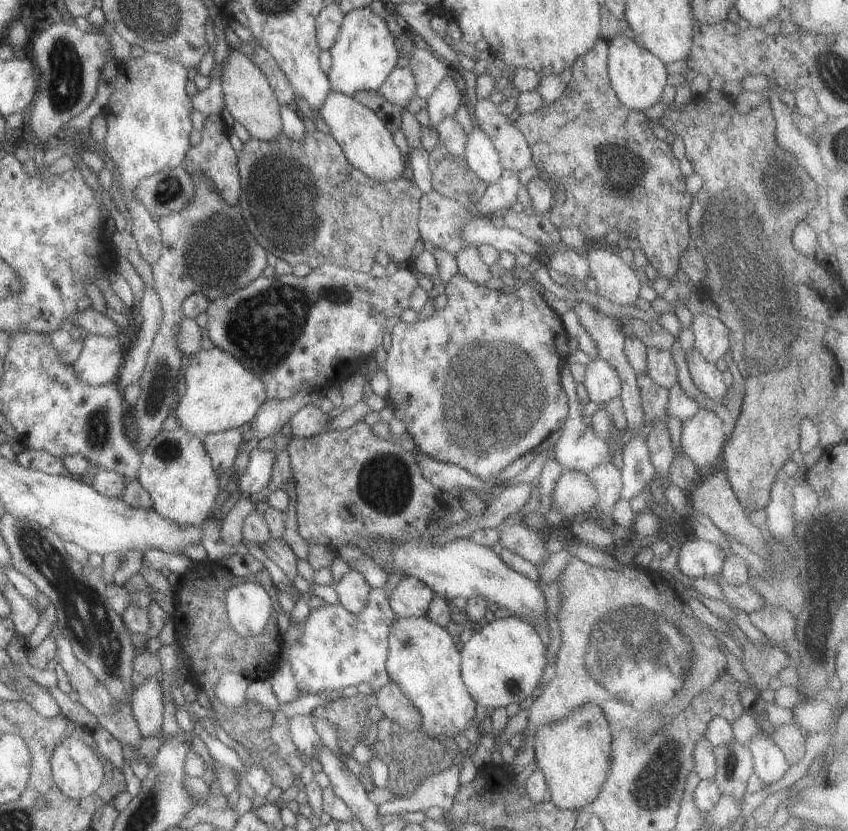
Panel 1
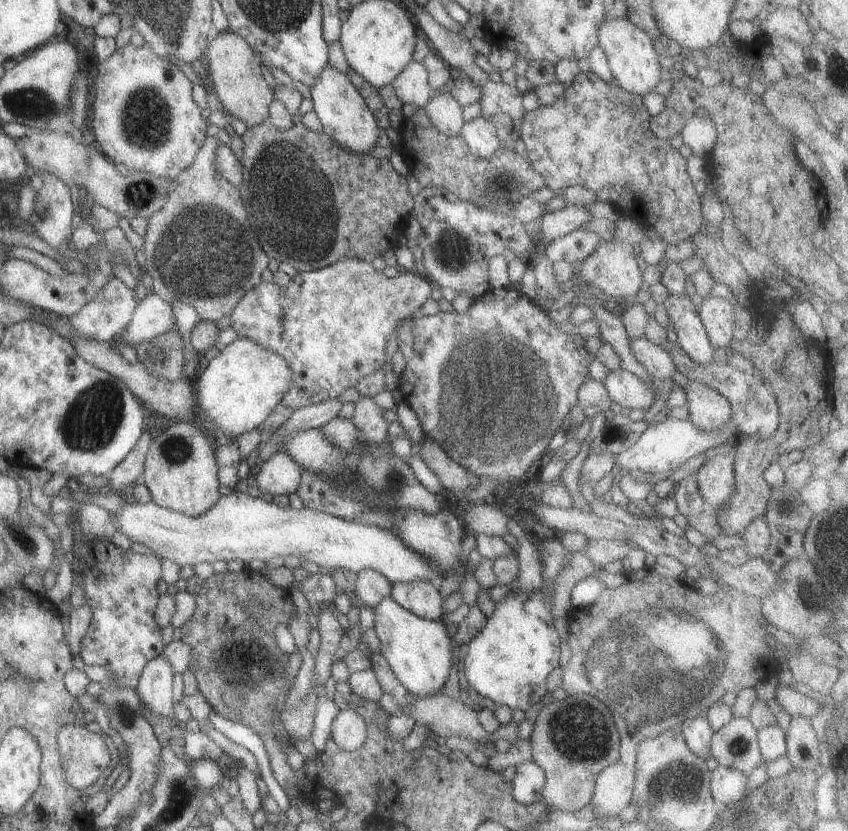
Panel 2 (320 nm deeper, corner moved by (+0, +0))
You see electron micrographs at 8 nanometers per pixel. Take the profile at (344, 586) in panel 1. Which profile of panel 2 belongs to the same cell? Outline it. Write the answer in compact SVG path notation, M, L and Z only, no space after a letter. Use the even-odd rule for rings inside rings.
M361 569L355 575L354 601L366 607L374 607L380 600L390 596L392 582L373 569Z

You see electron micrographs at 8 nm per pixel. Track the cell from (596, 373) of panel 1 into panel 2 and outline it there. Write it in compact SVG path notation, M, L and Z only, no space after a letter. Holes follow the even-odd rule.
M621 368L609 372L602 383L610 398L610 402L616 402L621 407L646 411L655 400L653 390L651 390L640 378L637 378L634 374L624 371Z

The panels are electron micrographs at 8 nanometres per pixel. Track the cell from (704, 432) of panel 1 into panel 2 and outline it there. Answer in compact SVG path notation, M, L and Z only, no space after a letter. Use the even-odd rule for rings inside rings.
M687 381L683 389L688 408L688 419L693 426L702 431L720 429L730 418L729 401L704 384Z

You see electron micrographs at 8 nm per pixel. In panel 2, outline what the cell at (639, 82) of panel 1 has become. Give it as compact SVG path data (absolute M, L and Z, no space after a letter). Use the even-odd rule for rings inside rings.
M627 17L611 18L610 20L604 18L596 31L597 45L603 51L608 69L617 86L625 92L637 96L651 92L653 86L660 80L660 59L648 34L631 24Z

